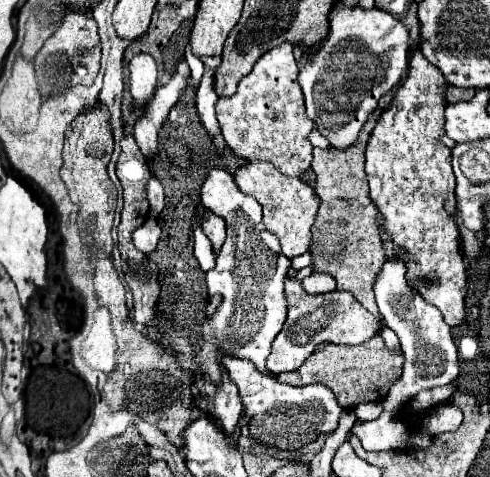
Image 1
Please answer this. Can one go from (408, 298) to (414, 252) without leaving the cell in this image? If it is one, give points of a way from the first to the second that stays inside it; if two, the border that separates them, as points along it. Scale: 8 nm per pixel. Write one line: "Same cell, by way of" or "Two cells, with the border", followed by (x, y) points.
Two cells, with the border (393, 256), (406, 262), (408, 283), (416, 291), (419, 291), (420, 295), (428, 303), (435, 305), (440, 310), (446, 323), (451, 328)

